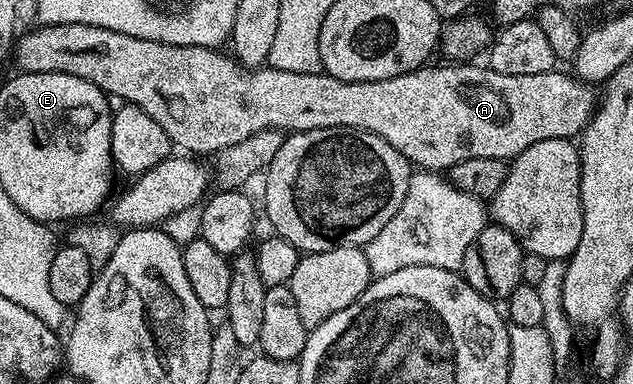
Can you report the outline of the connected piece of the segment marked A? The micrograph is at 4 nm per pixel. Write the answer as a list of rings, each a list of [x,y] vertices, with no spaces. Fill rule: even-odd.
[[[47,24],[37,26],[34,32],[29,32],[26,36],[21,34],[16,37],[16,52],[18,69],[21,72],[34,72],[35,74],[75,74],[75,78],[83,78],[87,82],[99,86],[99,90],[105,93],[106,96],[110,98],[116,98],[118,96],[118,101],[133,104],[137,108],[143,109],[147,114],[151,114],[151,118],[155,118],[155,122],[159,122],[159,126],[163,126],[163,130],[167,134],[169,141],[185,154],[201,154],[197,152],[218,154],[223,150],[227,150],[228,147],[235,146],[236,143],[243,142],[251,137],[251,135],[259,133],[259,130],[267,130],[268,128],[277,128],[284,134],[306,132],[307,130],[323,130],[324,128],[354,128],[360,132],[370,132],[379,138],[383,138],[383,142],[395,146],[395,150],[399,150],[399,154],[403,154],[403,158],[407,158],[410,165],[416,166],[418,169],[448,170],[467,158],[499,158],[500,160],[509,162],[523,150],[527,150],[527,146],[535,146],[535,142],[547,142],[547,138],[568,140],[570,138],[580,137],[595,111],[595,96],[593,100],[594,89],[590,85],[584,84],[582,80],[577,79],[576,76],[570,74],[568,71],[565,71],[565,73],[560,72],[560,70],[544,72],[543,74],[499,74],[494,68],[490,68],[484,63],[481,63],[481,65],[463,64],[467,62],[449,62],[451,64],[447,65],[446,68],[426,66],[424,68],[417,68],[414,72],[399,74],[395,78],[383,78],[375,82],[343,82],[339,78],[322,74],[321,72],[316,72],[315,74],[295,74],[291,70],[279,70],[278,68],[270,68],[268,66],[247,69],[243,65],[238,64],[232,55],[226,54],[224,56],[224,51],[215,48],[164,44],[163,42],[155,42],[154,40],[135,38],[131,34],[119,34],[115,30],[107,30],[103,26],[87,26],[86,24]]]

